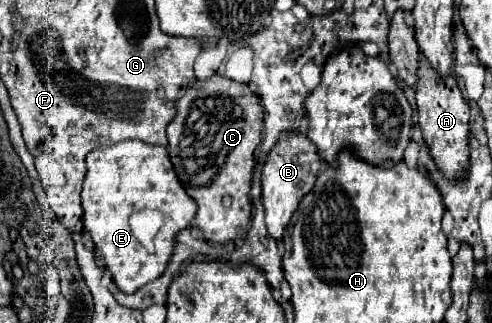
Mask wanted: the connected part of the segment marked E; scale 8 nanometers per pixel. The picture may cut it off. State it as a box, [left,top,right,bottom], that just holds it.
[82,141,196,293]

